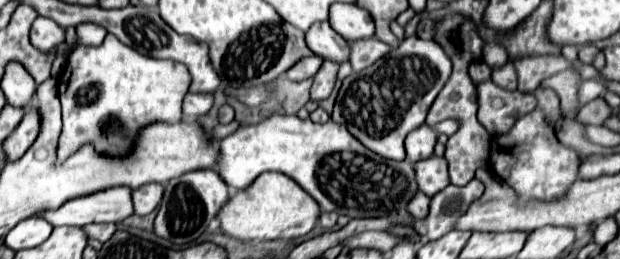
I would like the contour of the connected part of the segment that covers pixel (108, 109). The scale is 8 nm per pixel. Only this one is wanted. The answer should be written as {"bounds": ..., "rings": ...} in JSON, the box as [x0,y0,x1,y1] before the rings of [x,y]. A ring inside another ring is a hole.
{"bounds":[58,34,192,162],"rings":[[[112,34],[100,46],[78,46],[58,80],[64,122],[58,142],[58,162],[70,158],[84,144],[90,144],[96,154],[126,158],[134,152],[140,130],[148,124],[182,122],[182,102],[190,84],[192,78],[184,64],[144,56],[124,46]]]}

